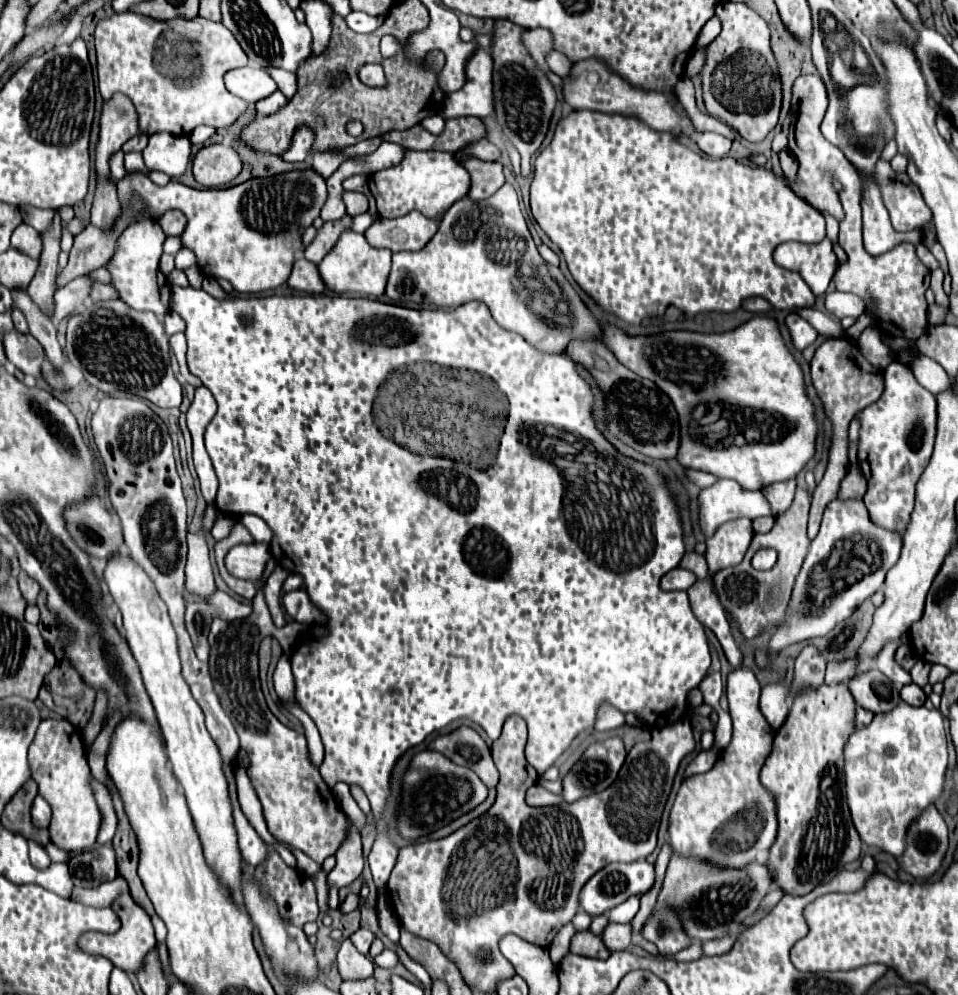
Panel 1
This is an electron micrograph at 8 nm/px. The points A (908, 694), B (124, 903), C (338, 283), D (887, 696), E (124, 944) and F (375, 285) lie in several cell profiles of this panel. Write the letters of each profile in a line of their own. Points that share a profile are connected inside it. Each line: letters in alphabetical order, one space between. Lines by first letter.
A
B E
C F
D

